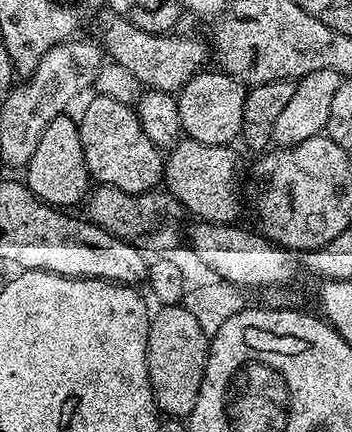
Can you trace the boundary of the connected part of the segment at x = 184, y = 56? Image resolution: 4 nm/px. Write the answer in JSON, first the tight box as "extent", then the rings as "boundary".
{"extent":[105,16,209,94],"boundary":[[[115,16],[111,20],[111,25],[107,28],[107,44],[105,52],[114,63],[125,66],[125,70],[133,70],[133,74],[139,79],[140,85],[147,88],[156,88],[162,92],[172,94],[178,93],[184,88],[198,72],[204,71],[206,60],[209,60],[209,44],[206,39],[198,40],[195,36],[177,36],[178,34],[155,35],[139,29],[130,19]]]}

